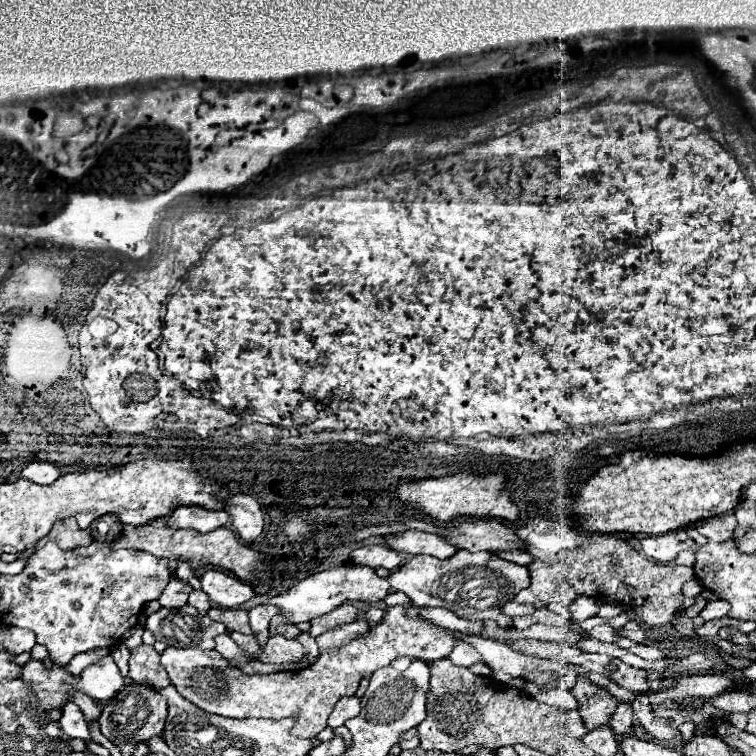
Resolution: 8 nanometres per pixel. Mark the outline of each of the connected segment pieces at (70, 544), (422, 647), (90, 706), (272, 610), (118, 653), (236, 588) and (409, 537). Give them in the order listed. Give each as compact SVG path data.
M59 519L53 529L49 531L49 535L45 535L37 547L45 545L47 541L55 541L61 549L69 551L69 549L77 549L77 547L85 547L89 545L93 539L91 539L91 533L89 529L79 529L77 527L77 521L75 519Z
M411 603L389 607L383 623L371 627L367 637L359 637L341 649L323 653L317 663L301 671L245 675L243 671L233 669L233 665L229 665L229 661L225 661L225 657L221 657L215 649L207 651L199 647L167 647L161 655L161 663L165 665L175 689L207 713L217 713L233 719L295 717L295 725L291 729L295 737L317 737L319 731L327 727L327 717L333 711L333 705L341 697L355 695L361 679L371 677L381 667L387 667L395 657L409 655L433 663L445 659L453 651L457 639L447 635L443 627L437 627L429 621L421 621L419 617L405 617L405 609L409 605Z
M80 692L72 693L69 700L81 709L87 722L97 721L102 713L102 708L93 698Z
M257 605L255 609L249 611L251 631L257 635L259 645L265 645L265 637L269 633L269 621L273 615L277 615L277 607L271 605Z
M117 643L117 645L111 649L111 655L113 655L113 659L115 659L115 663L117 663L117 667L119 667L123 679L125 679L125 685L133 683L133 681L129 681L129 677L127 677L127 659L129 659L129 649L127 649L123 643Z
M207 569L201 575L201 585L203 585L203 591L209 595L211 603L215 603L223 609L233 609L233 607L249 601L255 595L255 591L249 583L245 583L225 571L219 571L219 569Z
M403 531L399 535L385 535L385 543L397 553L433 555L437 559L447 559L457 551L457 547L451 545L447 539L423 531Z

